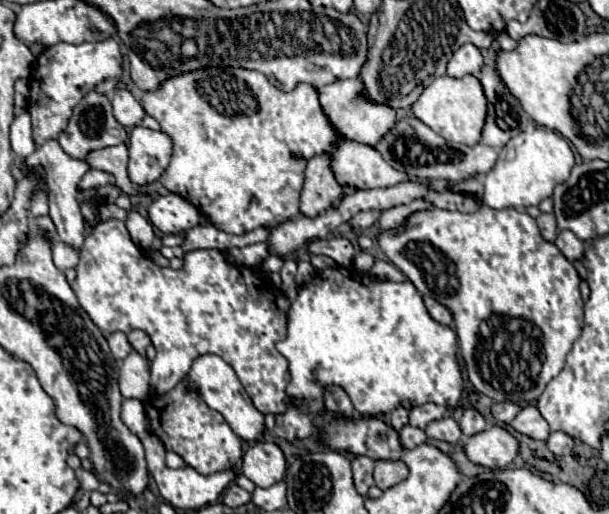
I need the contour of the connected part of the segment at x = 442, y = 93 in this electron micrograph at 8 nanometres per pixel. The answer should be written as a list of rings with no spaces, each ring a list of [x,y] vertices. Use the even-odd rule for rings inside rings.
[[[439,76],[429,88],[425,88],[425,92],[413,104],[415,118],[419,118],[423,124],[427,124],[445,140],[467,144],[467,146],[473,146],[481,140],[485,112],[487,112],[487,100],[481,82],[475,76],[463,76],[463,78]]]

